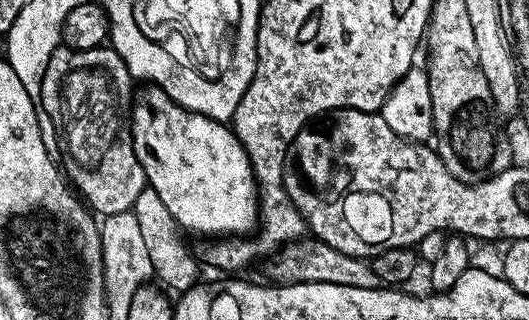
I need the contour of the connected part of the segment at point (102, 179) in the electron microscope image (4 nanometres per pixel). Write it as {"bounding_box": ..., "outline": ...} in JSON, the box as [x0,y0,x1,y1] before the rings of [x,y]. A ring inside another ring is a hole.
{"bounding_box":[38,47,146,217],"outline":[[[111,47],[56,49],[54,55],[50,55],[50,63],[46,63],[46,75],[42,79],[42,95],[38,105],[50,115],[57,129],[61,151],[64,153],[63,172],[89,210],[104,217],[129,212],[133,208],[132,204],[146,193],[142,163],[138,163],[138,155],[134,155],[132,142],[132,85],[134,78],[130,75],[128,65]]]}

